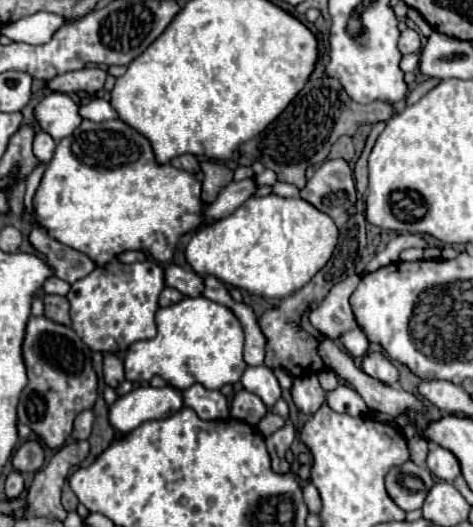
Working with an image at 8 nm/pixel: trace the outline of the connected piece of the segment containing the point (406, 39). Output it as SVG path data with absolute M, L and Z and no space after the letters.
M411 28L401 32L399 48L401 48L403 54L417 54L421 50L421 36L419 36L419 32L415 32Z

